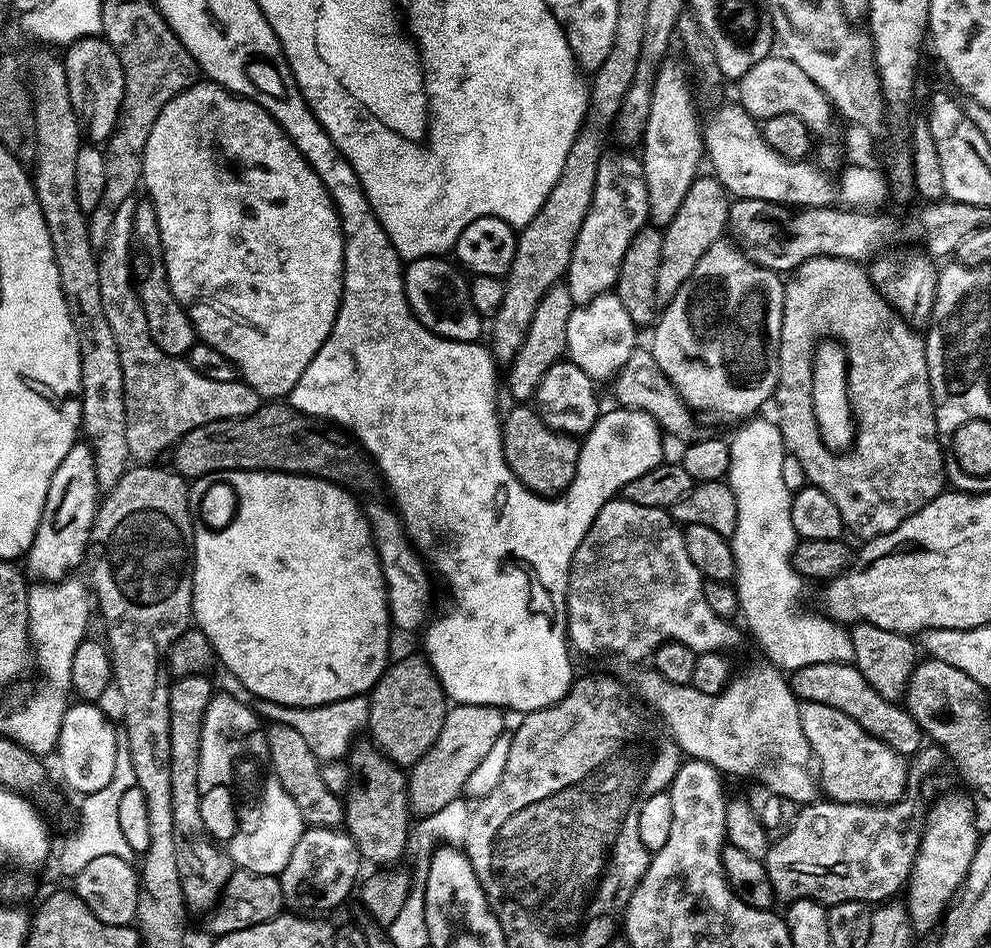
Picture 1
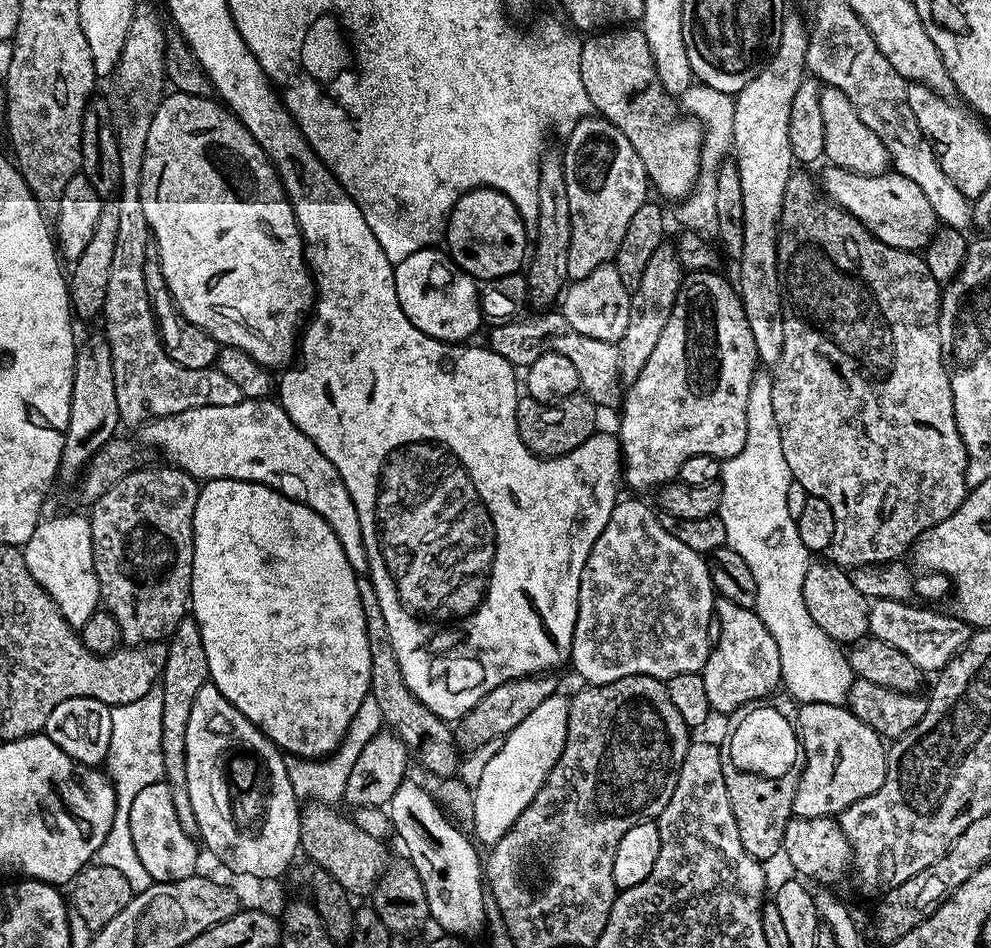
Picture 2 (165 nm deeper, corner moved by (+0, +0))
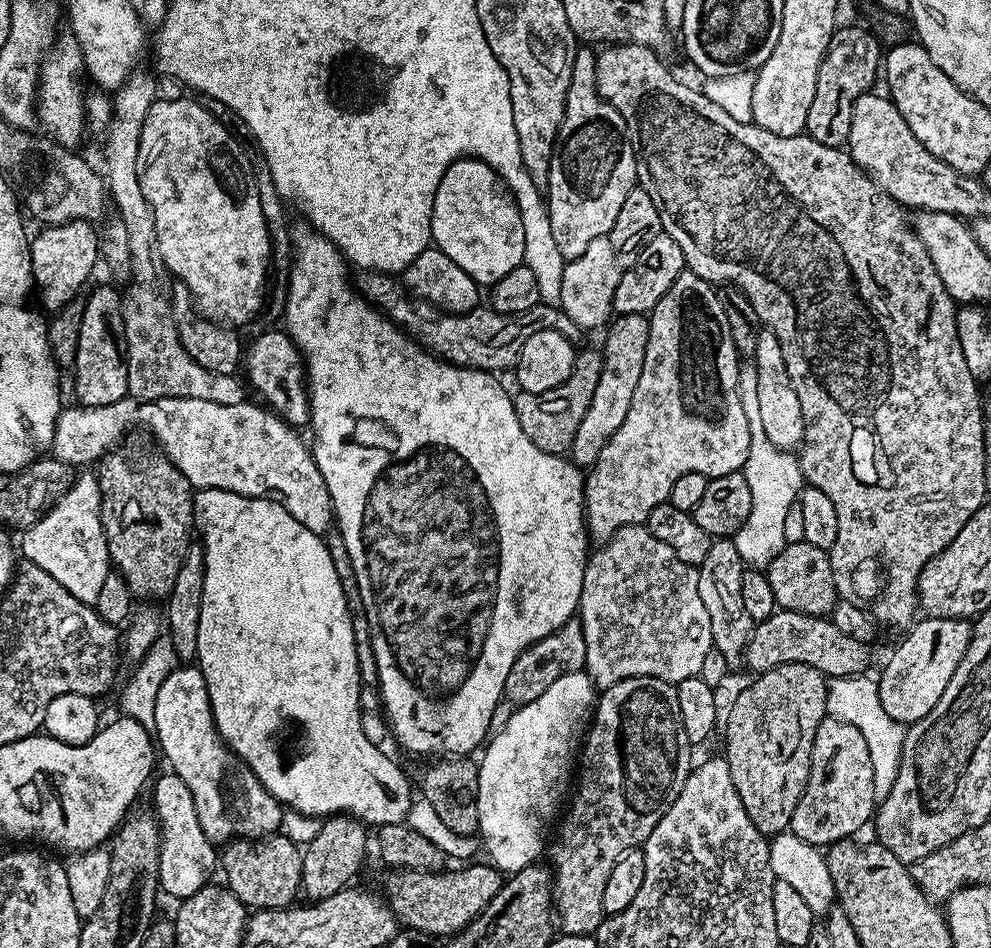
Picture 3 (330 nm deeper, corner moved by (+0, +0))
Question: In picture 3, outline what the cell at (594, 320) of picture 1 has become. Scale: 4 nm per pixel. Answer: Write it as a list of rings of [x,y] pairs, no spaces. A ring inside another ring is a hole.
[[[607,236],[594,238],[594,242],[586,246],[586,254],[565,263],[559,307],[582,330],[607,325],[613,315],[614,290],[618,290],[621,271],[614,258],[614,246],[610,246]]]

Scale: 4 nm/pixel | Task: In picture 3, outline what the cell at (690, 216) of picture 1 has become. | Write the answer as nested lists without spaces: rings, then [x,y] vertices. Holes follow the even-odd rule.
[[[617,315],[607,329],[608,337],[602,347],[602,370],[598,374],[598,387],[594,390],[594,398],[590,398],[590,406],[586,406],[586,415],[578,422],[578,430],[572,439],[570,459],[577,466],[590,466],[602,454],[602,446],[614,438],[614,430],[622,426],[626,413],[634,402],[634,389],[638,386],[638,378],[642,378],[642,362],[646,362],[646,342],[648,341],[647,315]]]

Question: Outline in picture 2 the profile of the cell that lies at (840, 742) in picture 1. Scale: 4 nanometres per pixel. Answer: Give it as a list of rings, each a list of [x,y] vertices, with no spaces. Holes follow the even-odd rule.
[[[826,702],[800,704],[795,709],[794,719],[802,745],[802,767],[798,772],[800,781],[794,794],[793,816],[835,817],[854,802],[874,794],[878,786],[886,782],[885,741],[846,706]]]

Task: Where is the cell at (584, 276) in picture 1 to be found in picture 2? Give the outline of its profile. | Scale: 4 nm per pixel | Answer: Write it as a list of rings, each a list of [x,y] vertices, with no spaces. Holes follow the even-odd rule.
[[[592,114],[567,133],[562,151],[566,194],[570,198],[570,250],[566,258],[569,281],[594,274],[603,264],[615,261],[630,218],[649,199],[650,183],[638,151],[621,128]]]

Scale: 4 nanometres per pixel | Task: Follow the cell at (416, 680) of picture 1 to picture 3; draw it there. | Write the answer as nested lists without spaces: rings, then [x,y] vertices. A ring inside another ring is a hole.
[[[333,814],[321,823],[318,834],[303,849],[302,882],[303,895],[309,901],[325,900],[330,894],[349,887],[364,864],[364,851],[368,848],[368,832],[361,821],[351,814]]]

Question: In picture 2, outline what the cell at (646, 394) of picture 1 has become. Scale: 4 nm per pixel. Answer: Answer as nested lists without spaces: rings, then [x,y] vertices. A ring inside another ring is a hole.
[[[548,310],[543,314],[536,315],[540,316],[532,316],[529,320],[517,318],[493,327],[496,329],[489,334],[488,340],[486,340],[487,347],[500,354],[502,358],[506,358],[513,366],[533,364],[539,356],[547,352],[550,354],[562,354],[562,358],[567,358],[574,366],[574,370],[578,370],[578,382],[580,383],[580,392],[583,395],[587,396],[597,406],[614,403],[616,400],[616,384],[618,385],[620,380],[620,363],[618,362],[616,344],[602,342],[598,338],[589,338],[586,334],[578,334],[578,330],[574,330],[574,326],[570,326],[570,322],[566,322],[563,311]]]

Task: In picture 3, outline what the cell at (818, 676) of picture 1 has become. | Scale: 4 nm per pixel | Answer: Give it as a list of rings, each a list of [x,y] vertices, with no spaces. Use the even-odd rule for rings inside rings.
[[[930,616],[917,619],[905,632],[908,633],[900,644],[900,652],[889,658],[884,673],[878,676],[878,683],[886,714],[890,714],[894,722],[907,726],[926,718],[926,714],[938,706],[946,682],[954,678],[954,670],[958,670],[958,662],[962,662],[970,646],[972,624],[966,620]]]

